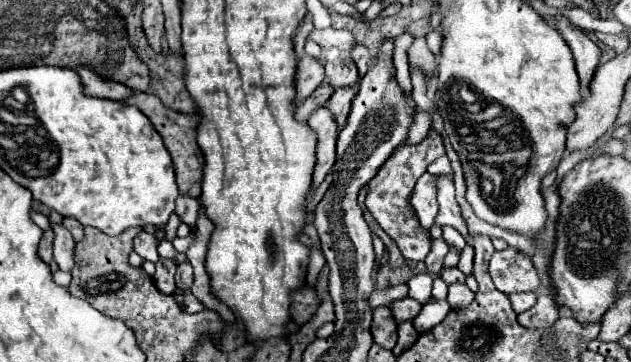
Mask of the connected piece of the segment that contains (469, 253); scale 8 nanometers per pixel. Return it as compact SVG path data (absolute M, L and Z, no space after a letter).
M466 244L466 248L464 248L462 254L460 254L458 268L460 268L464 274L472 274L472 264L474 264L474 250L472 250L470 244Z

